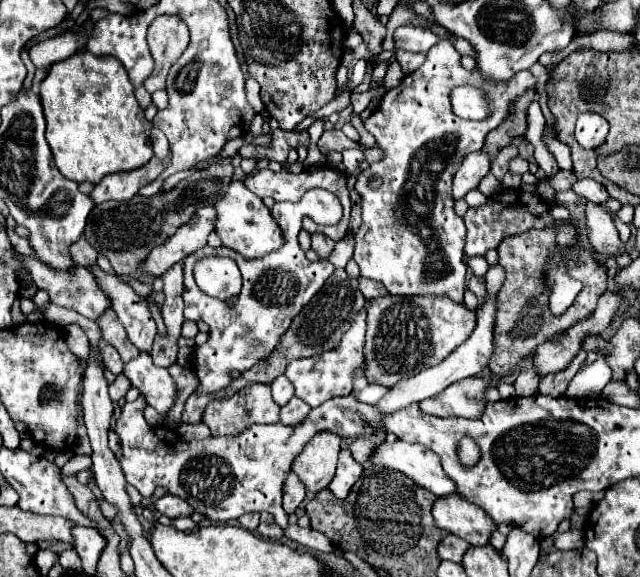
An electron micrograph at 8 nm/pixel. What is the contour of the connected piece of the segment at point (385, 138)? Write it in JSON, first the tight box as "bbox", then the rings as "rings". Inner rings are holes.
{"bbox":[355,39,535,303],"rings":[[[441,39],[435,49],[427,51],[425,63],[405,75],[395,89],[383,95],[381,105],[365,121],[365,129],[377,139],[379,149],[385,157],[371,163],[367,171],[357,175],[355,189],[363,197],[363,223],[355,235],[355,263],[359,265],[361,277],[381,281],[391,295],[437,295],[447,297],[453,303],[463,303],[465,291],[465,261],[463,261],[463,219],[453,213],[451,179],[459,169],[463,157],[471,151],[479,151],[485,143],[489,131],[493,131],[509,115],[509,107],[529,89],[535,89],[535,77],[531,71],[519,71],[507,85],[505,83],[485,83],[491,95],[491,117],[485,121],[465,121],[453,115],[449,93],[459,83],[481,83],[477,71],[465,71],[459,61],[459,53],[451,41]],[[371,179],[381,179],[377,189],[371,189]]]}

